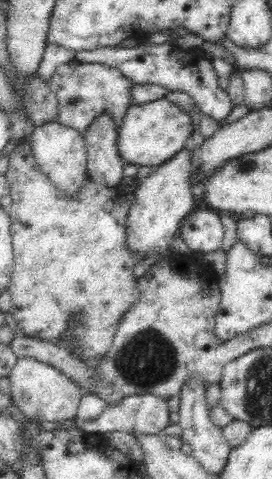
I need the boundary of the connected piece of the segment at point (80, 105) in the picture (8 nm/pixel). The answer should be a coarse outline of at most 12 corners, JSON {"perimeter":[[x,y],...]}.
{"perimeter":[[74,58],[48,86],[57,119],[83,135],[110,112],[118,125],[136,82]]}

